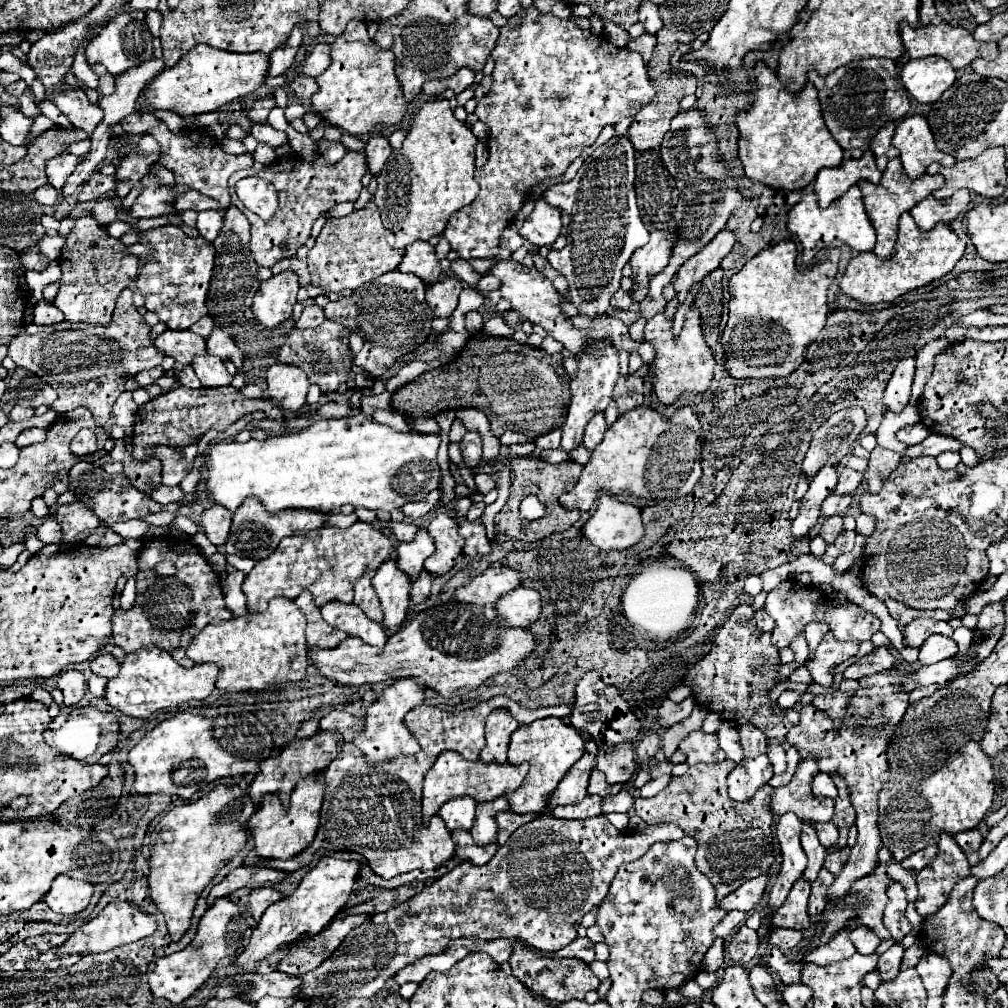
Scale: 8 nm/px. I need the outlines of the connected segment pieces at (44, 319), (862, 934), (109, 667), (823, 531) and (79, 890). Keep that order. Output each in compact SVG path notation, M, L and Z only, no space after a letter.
M42 299L34 305L34 323L36 325L52 325L62 319L64 319L64 315L60 313L60 309L54 303L48 303Z
M868 927L854 929L854 933L850 933L850 941L854 943L856 951L862 955L872 955L876 951L876 947L880 945L880 937Z
M100 653L100 655L96 655L96 657L90 661L90 669L92 669L92 673L96 673L96 675L100 675L100 677L112 679L112 677L118 675L120 663L118 663L118 659L116 659L112 653Z
M834 515L834 517L826 517L818 529L818 535L826 541L826 543L834 543L834 539L844 531L844 525L842 525L842 517L840 515Z
M58 875L52 881L50 891L44 895L44 903L62 915L76 915L88 907L92 897L92 885L68 875Z

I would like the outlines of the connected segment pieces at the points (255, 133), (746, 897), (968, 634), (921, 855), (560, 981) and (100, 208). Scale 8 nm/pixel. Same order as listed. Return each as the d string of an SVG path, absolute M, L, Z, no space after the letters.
M262 123L262 125L252 125L252 133L250 133L254 139L258 139L260 143L268 143L272 147L278 147L278 145L284 145L288 141L286 133L284 131L276 131L274 127L270 127L268 123Z
M766 873L760 875L760 877L748 879L742 887L738 887L730 895L726 895L722 901L718 901L718 909L726 909L726 911L738 909L738 911L748 913L760 901L766 885L768 885L768 875Z
M958 627L954 631L954 641L956 641L960 653L966 653L970 649L970 645L972 645L972 631L966 629L966 627Z
M936 845L934 847L926 847L926 849L922 849L922 851L918 851L918 853L912 853L910 857L906 857L906 859L902 859L900 861L900 865L902 867L906 867L906 869L914 869L914 871L920 871L928 861L932 861L932 857L934 857L934 853L936 853L938 849L936 849Z
M522 943L512 945L512 955L510 955L510 965L512 965L512 975L522 981L526 987L536 991L538 995L556 999L556 1001L570 1001L570 999L584 999L584 995L592 989L598 989L600 981L598 977L590 971L588 963L580 959L546 959L540 957L532 947L524 947Z
M104 197L104 199L98 199L94 203L94 209L92 209L92 217L98 221L98 225L102 229L106 229L106 225L114 219L120 217L120 203L116 197Z

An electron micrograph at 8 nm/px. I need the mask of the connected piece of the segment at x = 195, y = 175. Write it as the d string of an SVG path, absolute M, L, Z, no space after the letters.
M164 123L158 125L158 129L150 129L150 135L154 135L158 139L160 145L160 159L158 163L162 163L166 169L170 169L176 175L176 185L180 187L192 187L212 199L216 199L220 203L220 209L228 209L230 207L230 193L228 193L228 177L238 171L238 169L248 169L252 167L252 155L244 153L244 155L228 155L220 149L220 144L212 135L204 131L184 131L181 135L170 133L170 130Z

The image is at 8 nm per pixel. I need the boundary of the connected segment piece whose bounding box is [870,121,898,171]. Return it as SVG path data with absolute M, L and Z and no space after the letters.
M888 121L888 123L878 131L878 135L874 137L874 141L872 141L872 145L870 145L872 153L876 155L876 163L878 163L878 169L880 169L880 171L886 169L886 159L898 157L898 149L892 147L894 129L896 129L896 123L894 123L894 121Z

